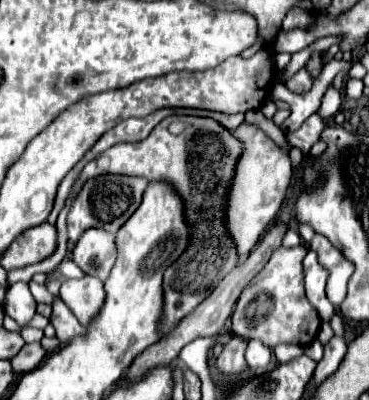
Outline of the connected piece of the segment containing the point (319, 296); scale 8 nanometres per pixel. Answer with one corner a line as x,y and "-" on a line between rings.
310,249
308,255
304,257
304,273
306,273
306,297
308,301
316,307
316,311
320,313
320,317
324,321
330,321
330,317
334,315
334,305
328,301
324,287
326,287
326,279
328,279
328,269
322,267
318,263
316,253

